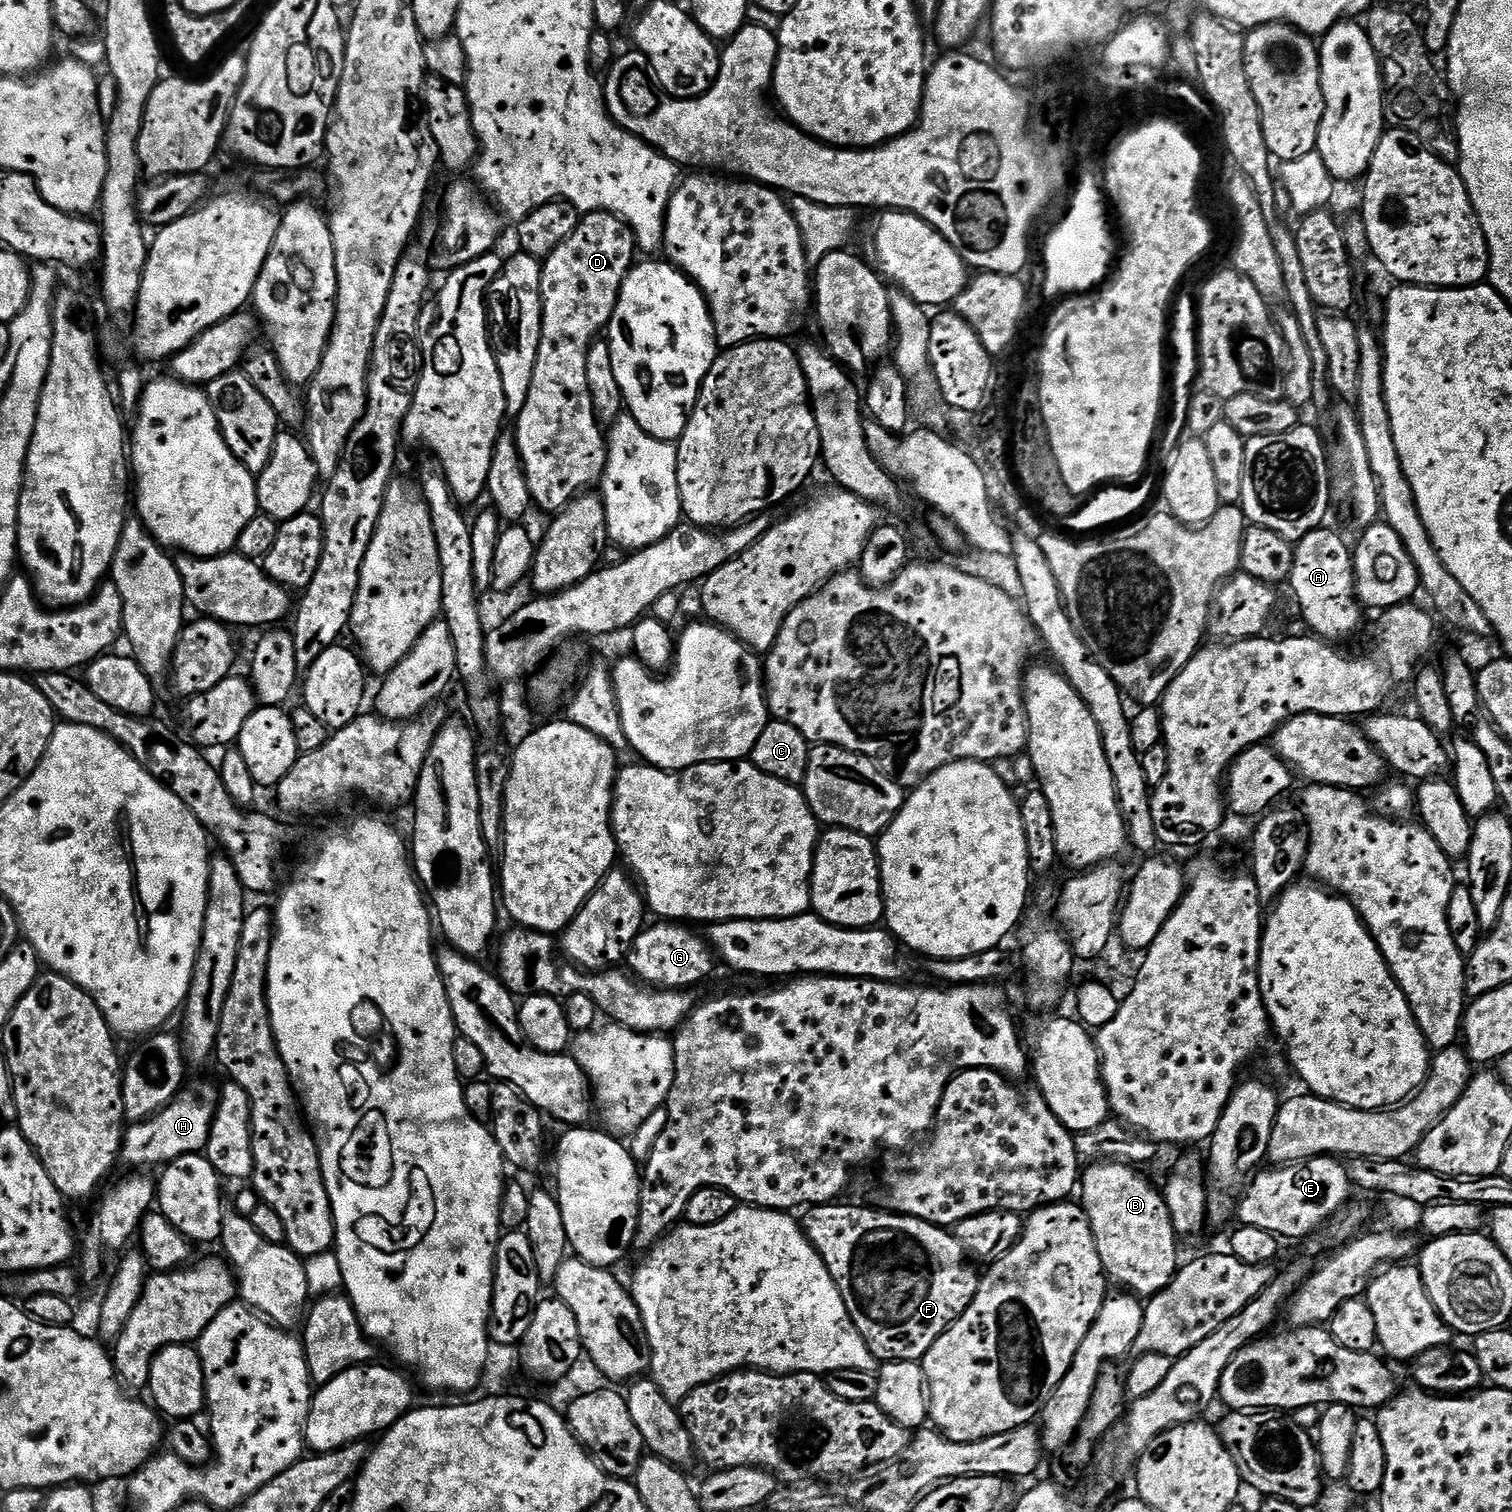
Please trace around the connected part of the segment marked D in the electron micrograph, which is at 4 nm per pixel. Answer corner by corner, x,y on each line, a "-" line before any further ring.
609,212
581,215
578,226
558,250
543,257
540,269
540,301
542,302
542,334
538,342
538,358
534,362
534,382
526,406
515,417
514,431
518,454
530,486
532,503
537,509
555,514
571,500
599,485
608,461
606,432
594,414
590,385
586,382
586,354
590,346
607,329
618,302
618,294
626,274
638,256
638,245
632,227

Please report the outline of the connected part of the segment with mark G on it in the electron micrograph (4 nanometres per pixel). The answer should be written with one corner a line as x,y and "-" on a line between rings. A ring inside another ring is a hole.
684,922
652,923
640,931
638,938
630,946
626,964
629,964
627,967
631,975
654,988
695,989
695,984
702,983
712,972
714,952
709,941
692,929
695,927

